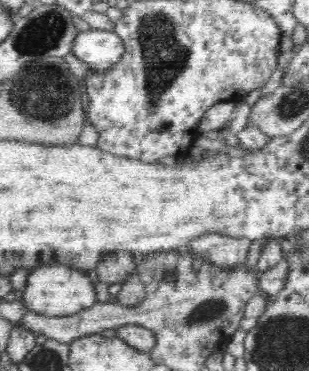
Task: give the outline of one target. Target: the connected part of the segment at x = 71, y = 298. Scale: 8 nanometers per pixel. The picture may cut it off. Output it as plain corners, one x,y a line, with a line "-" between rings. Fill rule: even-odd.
55,264
41,266
30,272
27,277
26,290
23,291
22,303
28,311
45,316
66,317
81,310
91,308
97,301
94,284
86,272
72,270
69,266

